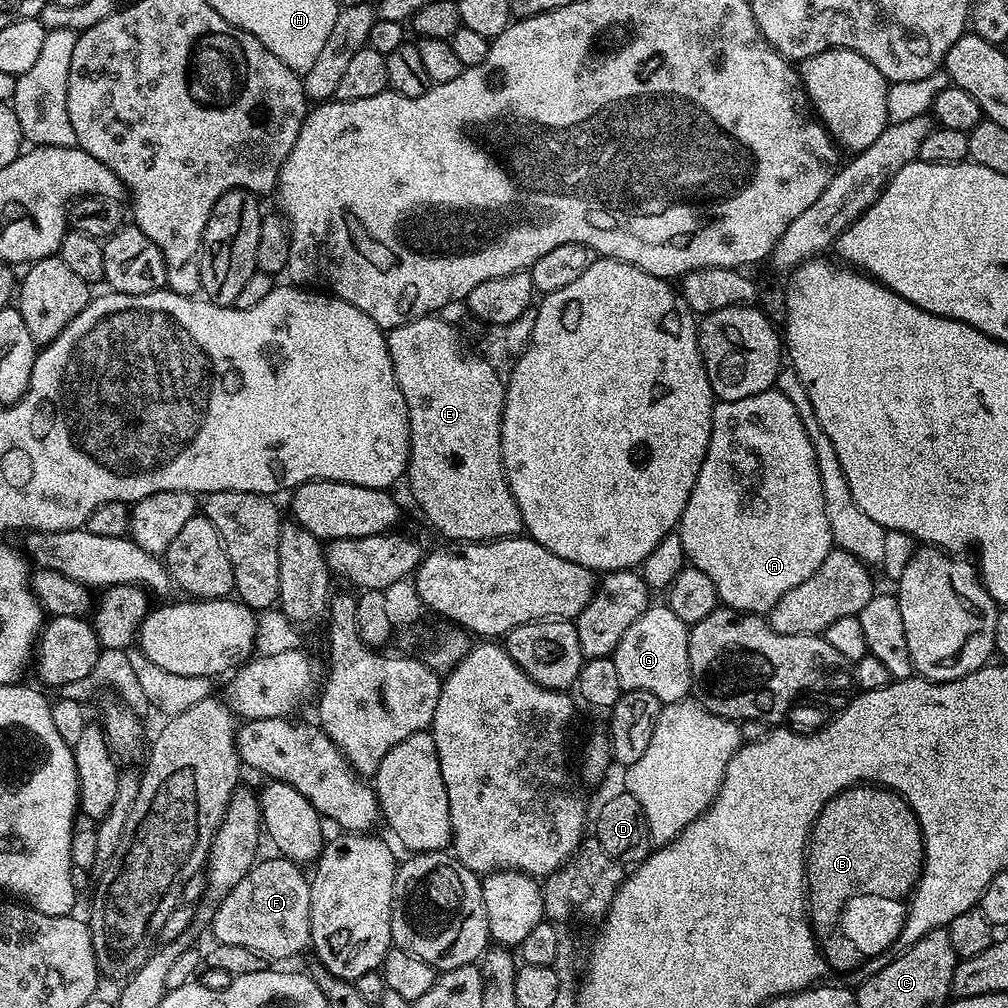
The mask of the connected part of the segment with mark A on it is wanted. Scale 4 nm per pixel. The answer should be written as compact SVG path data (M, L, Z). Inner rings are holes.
M777 390L750 394L750 398L737 400L721 400L712 406L712 429L710 442L706 450L706 458L698 470L698 478L694 482L694 490L686 502L686 510L682 510L678 525L680 541L684 547L684 555L691 567L702 570L710 582L714 582L714 590L718 590L720 604L725 609L733 608L736 614L767 614L794 586L806 582L826 562L826 558L834 550L830 522L826 522L826 502L822 502L822 478L818 474L818 462L814 454L814 446L810 446L810 438L806 434L806 426L802 426L802 418L798 418L798 410L785 394Z

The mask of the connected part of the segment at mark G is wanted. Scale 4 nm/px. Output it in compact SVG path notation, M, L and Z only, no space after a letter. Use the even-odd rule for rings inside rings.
M653 603L649 606L632 623L630 630L626 630L626 634L622 634L622 642L618 642L618 646L612 652L611 657L618 670L618 682L621 689L626 692L630 690L650 690L650 694L654 694L654 698L658 698L661 705L673 704L685 699L692 692L690 646L688 645L689 631L689 625L684 624L682 618L678 618L678 614L674 614L674 610L670 610L663 603Z

